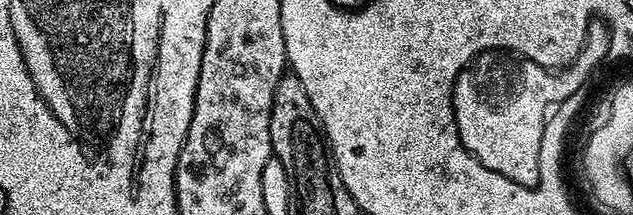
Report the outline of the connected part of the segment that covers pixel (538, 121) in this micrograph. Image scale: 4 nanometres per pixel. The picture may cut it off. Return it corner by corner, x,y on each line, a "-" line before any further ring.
595,18
592,19
591,23
587,26
587,34
583,41
583,48
577,54
577,58
572,64
568,64
566,68
560,68
558,71
554,72
550,68
542,68
537,62
525,59
524,56
517,56
514,54
508,54
503,50
492,50
489,52
481,52
474,60
468,62
465,67
459,72
459,76
455,79
455,85
453,86
453,94
451,95
451,101
453,102
453,110
455,111
455,121
457,122
457,130
459,131
459,137
461,142
466,148
471,151
472,154
477,158
477,162
481,162
481,166
485,166
489,170
493,170
497,174
501,174
505,178
509,178
513,182
517,182
521,186
526,188
533,188
539,184
538,180
538,159
540,157
540,147
541,147
541,136
542,130
547,122
547,118
552,109
556,105
560,104
565,98
569,98
574,92
580,91
584,86
583,83
591,76
591,71
602,62
603,59
608,59
609,53
611,51
611,33
604,21

